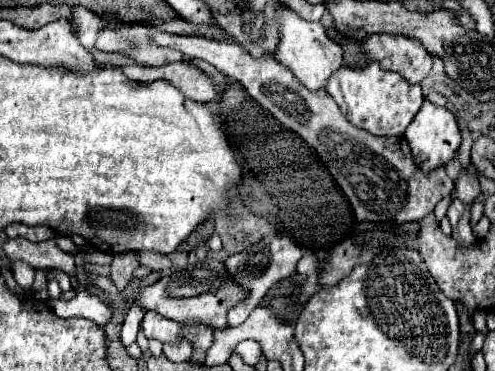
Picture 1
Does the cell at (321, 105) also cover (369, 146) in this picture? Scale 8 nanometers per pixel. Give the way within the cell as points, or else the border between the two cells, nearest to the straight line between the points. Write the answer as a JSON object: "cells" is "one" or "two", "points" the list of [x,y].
{"cells":"one","points":[[346,127]]}

